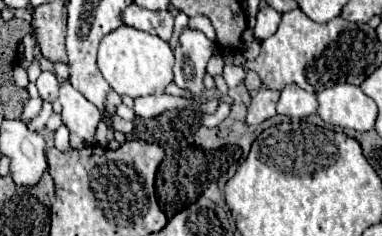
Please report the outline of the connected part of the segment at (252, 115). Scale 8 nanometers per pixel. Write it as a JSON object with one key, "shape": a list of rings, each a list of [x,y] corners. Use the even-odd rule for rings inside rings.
{"shape":[[[260,89],[254,97],[252,103],[248,107],[248,117],[246,123],[248,125],[258,125],[270,117],[276,117],[276,103],[280,99],[278,91],[270,91],[270,89]]]}

